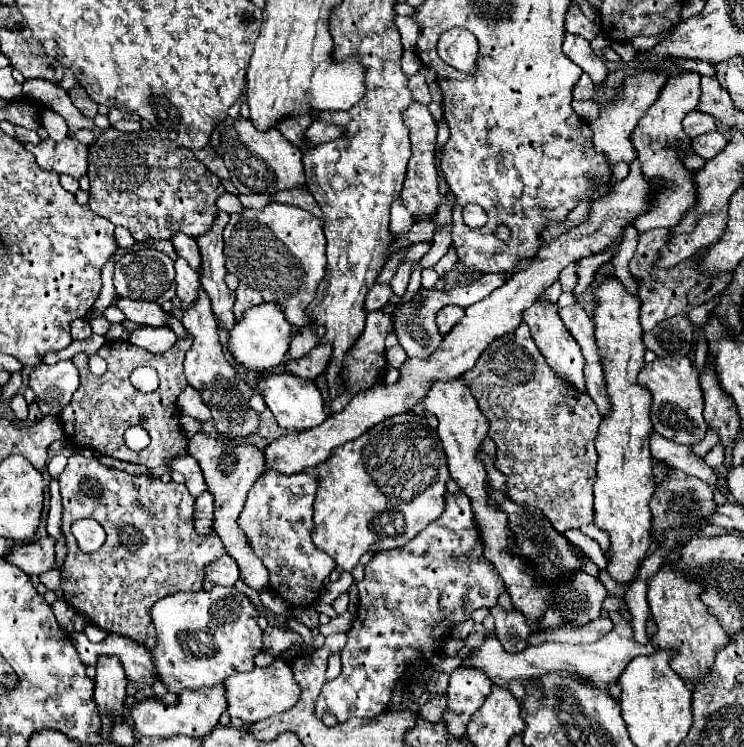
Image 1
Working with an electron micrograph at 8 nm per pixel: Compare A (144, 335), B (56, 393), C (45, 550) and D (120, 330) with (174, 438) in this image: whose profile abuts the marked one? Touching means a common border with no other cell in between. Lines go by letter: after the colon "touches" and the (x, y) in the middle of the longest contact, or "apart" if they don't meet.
A: touches (151, 352)
B: touches (76, 389)
C: apart
D: touches (117, 340)

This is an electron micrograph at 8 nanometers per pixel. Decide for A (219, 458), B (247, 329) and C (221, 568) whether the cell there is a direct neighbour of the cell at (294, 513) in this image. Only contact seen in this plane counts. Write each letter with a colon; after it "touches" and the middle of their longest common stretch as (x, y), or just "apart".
A: touches (247, 538)
B: apart
C: apart

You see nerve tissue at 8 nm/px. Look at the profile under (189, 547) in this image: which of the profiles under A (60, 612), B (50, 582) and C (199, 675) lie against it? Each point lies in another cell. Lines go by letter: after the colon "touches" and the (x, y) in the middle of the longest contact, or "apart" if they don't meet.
A: touches (69, 604)
B: touches (60, 584)
C: touches (157, 601)

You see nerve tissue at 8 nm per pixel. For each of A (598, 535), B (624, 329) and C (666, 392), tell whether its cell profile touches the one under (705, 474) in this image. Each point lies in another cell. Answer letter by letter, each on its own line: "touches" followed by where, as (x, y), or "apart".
A: apart
B: touches (649, 449)
C: touches (671, 440)

